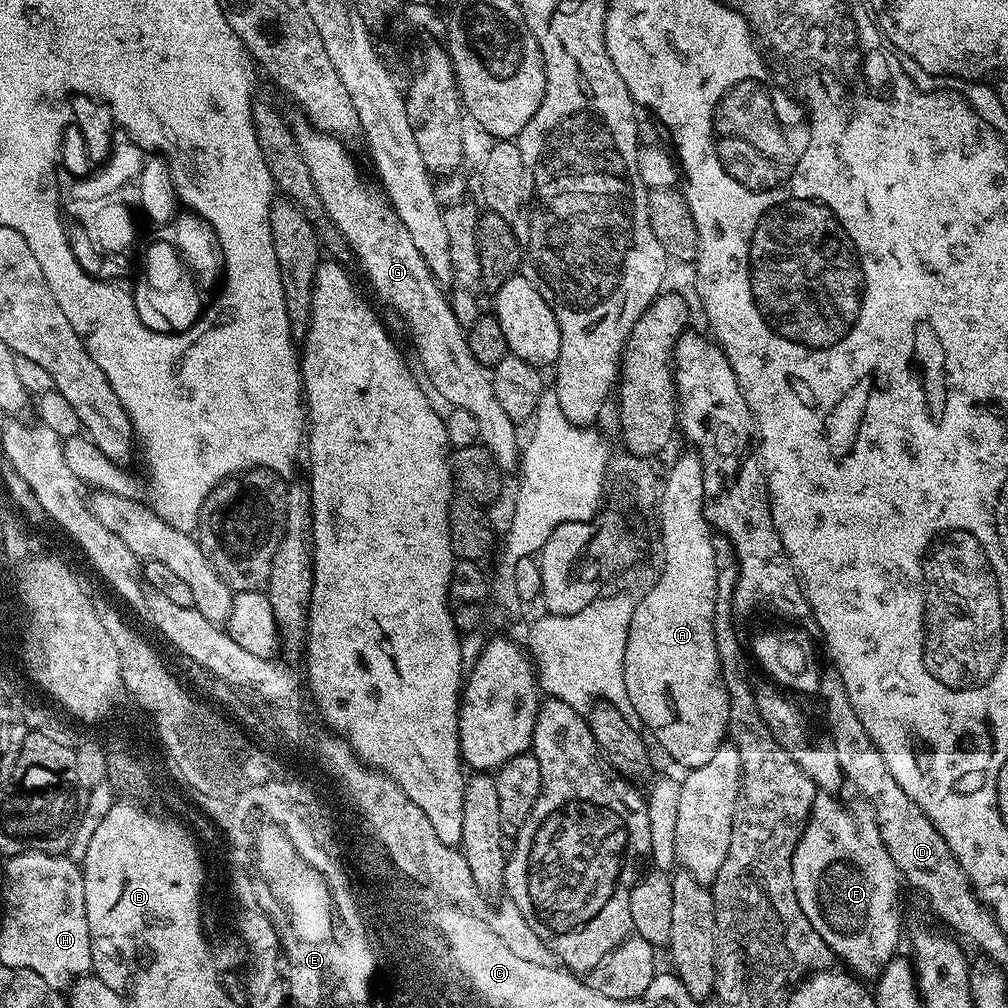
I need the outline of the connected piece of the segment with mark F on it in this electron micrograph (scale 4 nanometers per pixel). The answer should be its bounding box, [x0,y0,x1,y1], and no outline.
[792,794,902,978]

